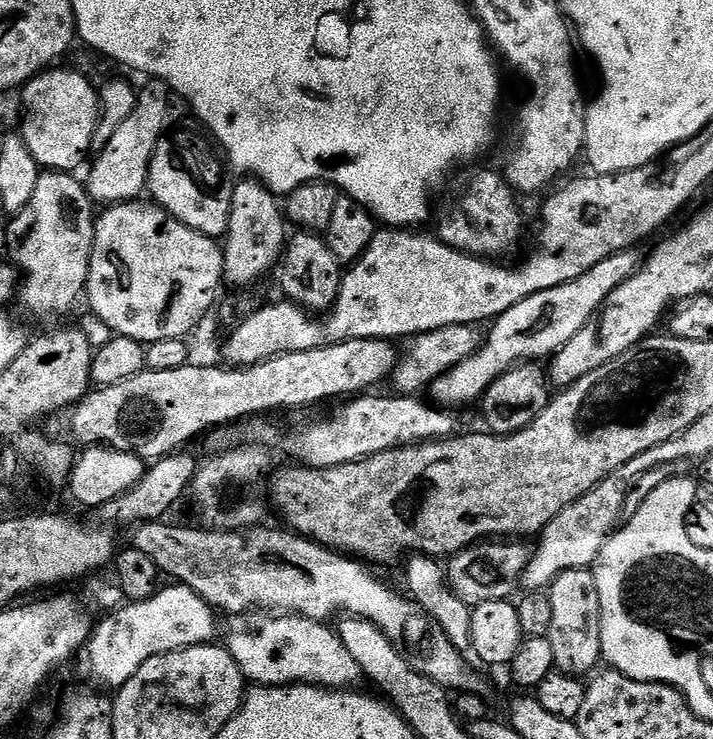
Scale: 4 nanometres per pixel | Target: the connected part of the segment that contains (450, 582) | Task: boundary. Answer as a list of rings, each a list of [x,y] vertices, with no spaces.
[[[489,538],[455,552],[446,564],[447,585],[469,606],[509,599],[513,594],[508,584],[515,585],[528,565],[530,548],[524,544],[512,538]]]

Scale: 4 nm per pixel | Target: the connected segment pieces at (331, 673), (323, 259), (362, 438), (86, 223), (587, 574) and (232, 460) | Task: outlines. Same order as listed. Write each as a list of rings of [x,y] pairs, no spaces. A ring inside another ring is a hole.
[[[253,610],[243,614],[232,614],[227,617],[228,620],[219,625],[218,632],[222,637],[224,635],[224,640],[222,639],[223,647],[227,648],[228,653],[234,658],[234,662],[238,662],[238,666],[243,670],[245,677],[253,685],[256,686],[311,686],[314,688],[327,688],[329,690],[352,690],[357,687],[356,684],[359,680],[363,681],[365,679],[364,671],[362,666],[358,666],[358,662],[354,662],[354,658],[350,658],[350,650],[346,650],[346,646],[342,646],[339,635],[335,631],[332,632],[328,629],[329,625],[327,623],[318,620],[307,620],[305,616],[298,616],[295,614],[269,614],[264,610]]]
[[[296,230],[287,237],[284,252],[274,269],[275,276],[285,301],[296,304],[309,314],[324,314],[331,309],[340,291],[342,266],[330,254],[328,241],[323,235]]]
[[[360,394],[349,399],[345,408],[340,409],[332,418],[324,422],[312,422],[308,426],[296,430],[288,436],[288,452],[297,465],[306,468],[333,468],[349,464],[355,460],[365,460],[374,454],[382,454],[386,450],[405,448],[411,444],[427,444],[430,440],[447,440],[461,431],[460,420],[455,411],[435,403],[423,404],[412,394],[391,394],[392,396],[372,396],[376,394]]]
[[[41,171],[38,187],[34,189],[34,198],[8,223],[7,259],[22,273],[18,284],[18,304],[32,316],[56,316],[59,312],[68,312],[76,304],[76,299],[85,295],[88,286],[88,267],[90,254],[96,237],[97,217],[92,216],[94,205],[88,198],[88,189],[76,181],[75,175],[67,172]]]
[[[588,568],[566,570],[558,574],[558,578],[554,578],[554,582],[546,589],[546,595],[550,614],[550,630],[547,637],[550,650],[554,650],[555,671],[577,678],[584,678],[595,673],[602,657],[598,586],[594,574]]]
[[[237,446],[199,465],[190,485],[192,508],[199,527],[214,532],[244,532],[261,523],[264,516],[262,492],[252,488],[268,468],[268,456],[256,446]]]

